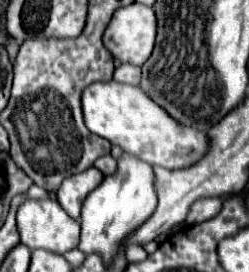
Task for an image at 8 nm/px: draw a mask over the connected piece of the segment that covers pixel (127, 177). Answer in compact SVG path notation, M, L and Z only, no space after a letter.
M122 154L118 160L118 172L112 176L106 176L104 182L88 194L82 206L82 236L80 236L80 250L84 254L98 252L98 256L114 256L118 252L118 244L126 240L126 236L138 228L138 224L144 224L146 218L154 214L156 208L156 192L154 192L154 174L152 166L138 160L136 156Z

